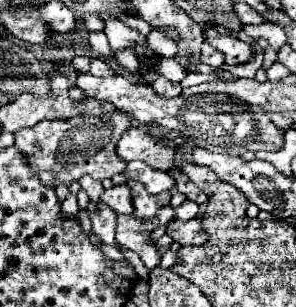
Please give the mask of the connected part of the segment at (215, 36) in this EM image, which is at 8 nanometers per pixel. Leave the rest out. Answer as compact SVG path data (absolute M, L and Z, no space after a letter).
M216 26L206 28L206 40L224 54L226 64L246 64L252 60L252 46L248 42L242 42L240 38L232 38L226 34L220 34Z

